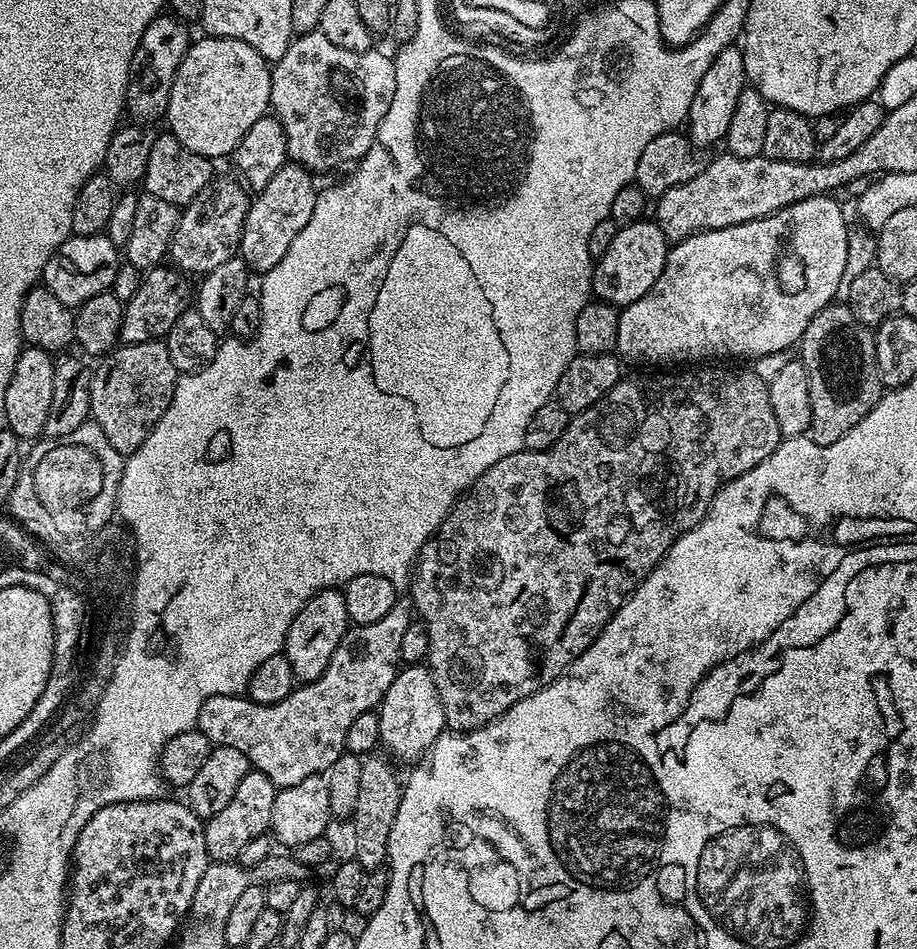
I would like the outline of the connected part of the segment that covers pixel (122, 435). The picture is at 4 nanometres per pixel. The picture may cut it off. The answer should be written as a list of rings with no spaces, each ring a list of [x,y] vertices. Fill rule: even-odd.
[[[164,340],[121,343],[97,364],[100,365],[92,372],[90,386],[90,416],[106,434],[110,446],[127,458],[140,449],[162,414],[166,414],[174,398],[178,373],[174,362],[170,362],[170,350]]]

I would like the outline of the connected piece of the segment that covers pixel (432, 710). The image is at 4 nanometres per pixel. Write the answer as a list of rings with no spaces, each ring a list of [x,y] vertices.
[[[409,664],[397,671],[394,682],[390,682],[390,690],[386,690],[380,699],[378,711],[380,743],[393,761],[416,760],[420,755],[421,759],[432,751],[434,741],[446,731],[442,698],[438,698],[438,686],[434,686],[432,671],[424,664]]]

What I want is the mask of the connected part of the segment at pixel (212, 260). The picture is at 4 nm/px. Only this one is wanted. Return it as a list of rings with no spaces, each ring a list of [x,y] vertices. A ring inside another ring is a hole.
[[[220,175],[213,178],[200,191],[198,198],[183,205],[180,221],[172,239],[171,263],[185,274],[203,278],[210,270],[222,266],[222,262],[230,262],[230,258],[240,250],[240,239],[249,203],[249,189],[239,179],[231,180],[228,176]]]

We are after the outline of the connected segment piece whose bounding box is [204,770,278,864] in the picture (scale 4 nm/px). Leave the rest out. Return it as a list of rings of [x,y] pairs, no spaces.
[[[249,770],[246,778],[242,778],[234,798],[230,798],[230,803],[218,810],[218,814],[211,816],[204,825],[209,861],[217,864],[233,863],[253,838],[263,836],[269,831],[277,791],[274,782],[270,782],[266,774]]]

